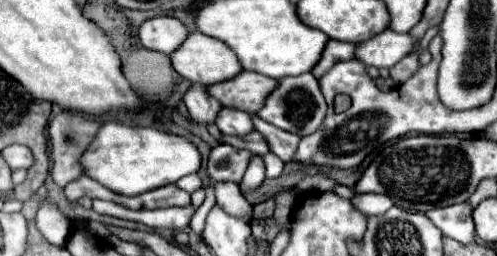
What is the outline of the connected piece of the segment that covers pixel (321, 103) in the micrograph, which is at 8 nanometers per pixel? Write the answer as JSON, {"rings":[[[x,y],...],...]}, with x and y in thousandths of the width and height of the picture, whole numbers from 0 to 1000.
{"rings":[[[608,285],[600,301],[567,301],[559,316],[559,340],[535,379],[531,418],[515,449],[523,465],[531,465],[571,512],[604,527],[604,535],[632,520],[656,457],[656,395],[644,355],[640,309],[628,285]]]}

